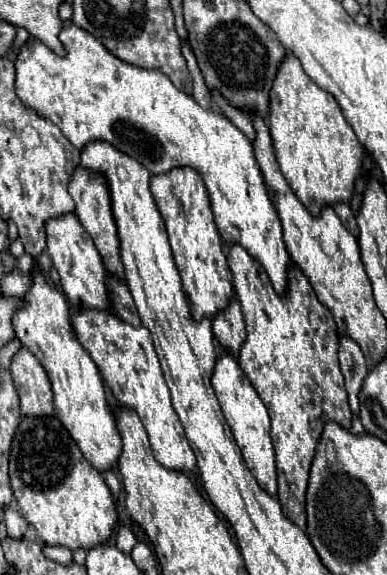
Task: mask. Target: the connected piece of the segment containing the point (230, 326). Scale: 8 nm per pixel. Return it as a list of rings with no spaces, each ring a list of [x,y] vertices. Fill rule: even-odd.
[[[233,300],[225,310],[221,310],[213,318],[213,334],[221,346],[225,346],[235,358],[239,356],[239,348],[245,342],[245,322],[241,314],[241,306]]]

